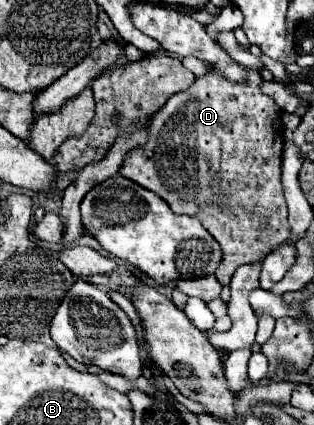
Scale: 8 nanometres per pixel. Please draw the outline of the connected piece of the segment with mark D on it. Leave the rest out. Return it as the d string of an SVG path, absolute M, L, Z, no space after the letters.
M213 70L207 76L197 78L187 92L171 96L147 126L147 146L135 148L135 152L123 160L123 168L119 172L161 196L175 214L197 216L201 220L223 248L223 262L215 272L223 286L229 286L235 268L263 260L269 250L283 244L291 234L281 184L281 150L285 142L281 108L273 98L261 92L261 74L253 70L247 72L249 84L235 84Z

